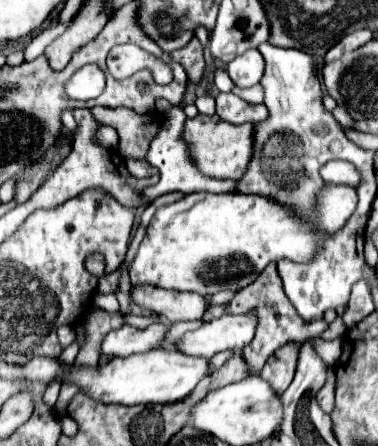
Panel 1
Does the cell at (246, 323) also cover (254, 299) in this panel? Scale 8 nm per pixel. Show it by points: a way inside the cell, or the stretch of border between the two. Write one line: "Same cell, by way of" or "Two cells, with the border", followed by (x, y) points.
Two cells, with the border (226, 313), (232, 315), (239, 315), (250, 311), (258, 313), (259, 325), (257, 326), (255, 337), (250, 344), (247, 344), (240, 351)

